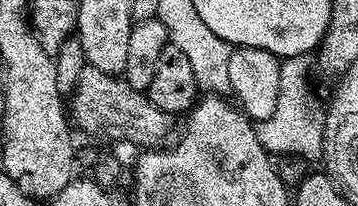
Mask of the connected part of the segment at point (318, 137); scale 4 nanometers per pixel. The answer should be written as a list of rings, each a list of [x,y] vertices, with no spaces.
[[[306,56],[288,58],[282,62],[280,96],[276,96],[276,112],[272,112],[268,120],[257,123],[256,129],[260,144],[271,155],[295,154],[314,164],[317,163],[317,158],[319,161],[324,154],[324,114],[321,109],[318,111],[318,106],[310,95],[310,86],[306,83],[310,66],[312,70],[311,59]]]

